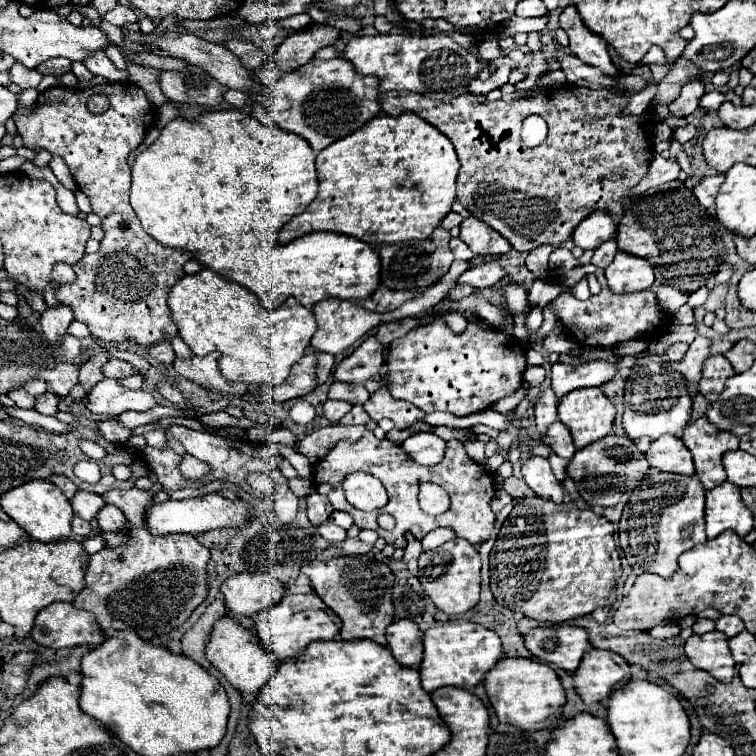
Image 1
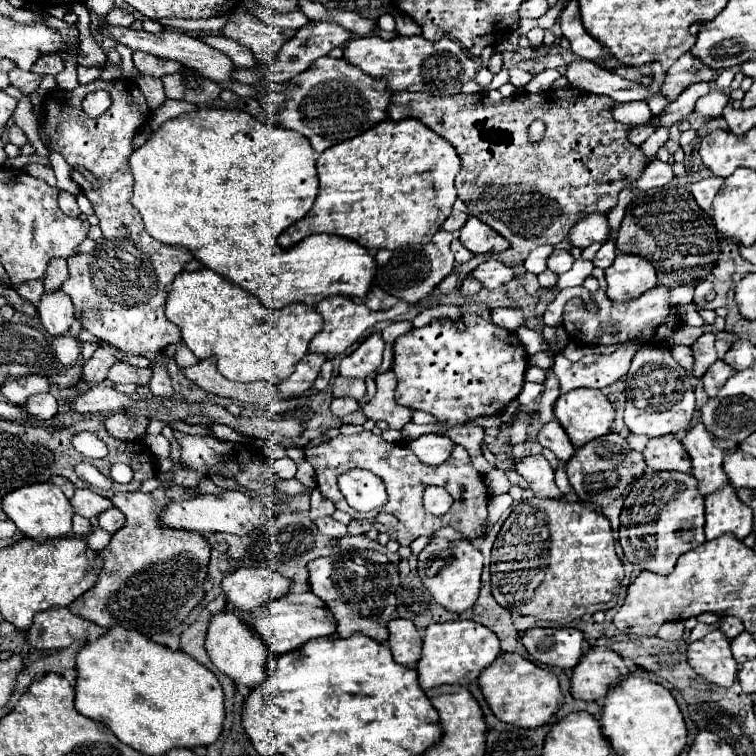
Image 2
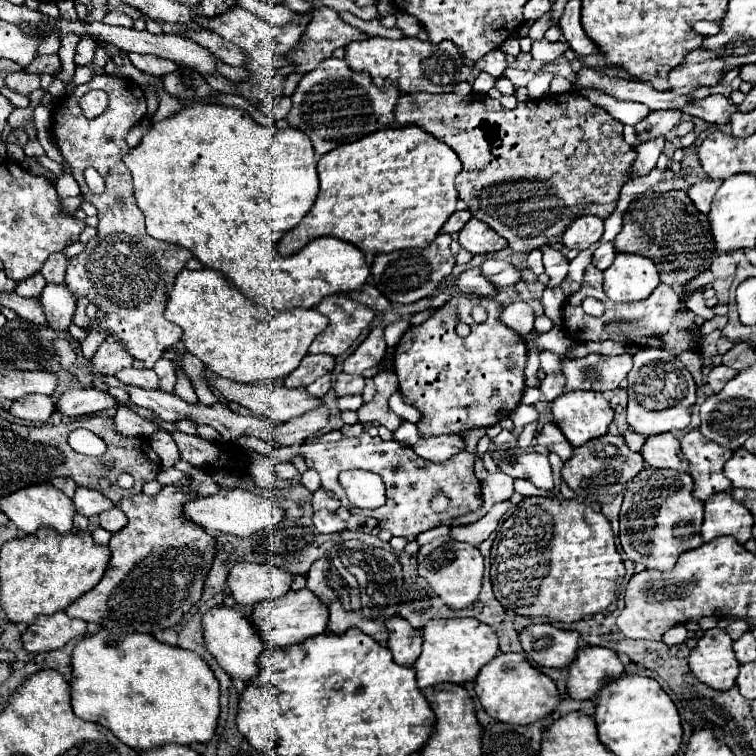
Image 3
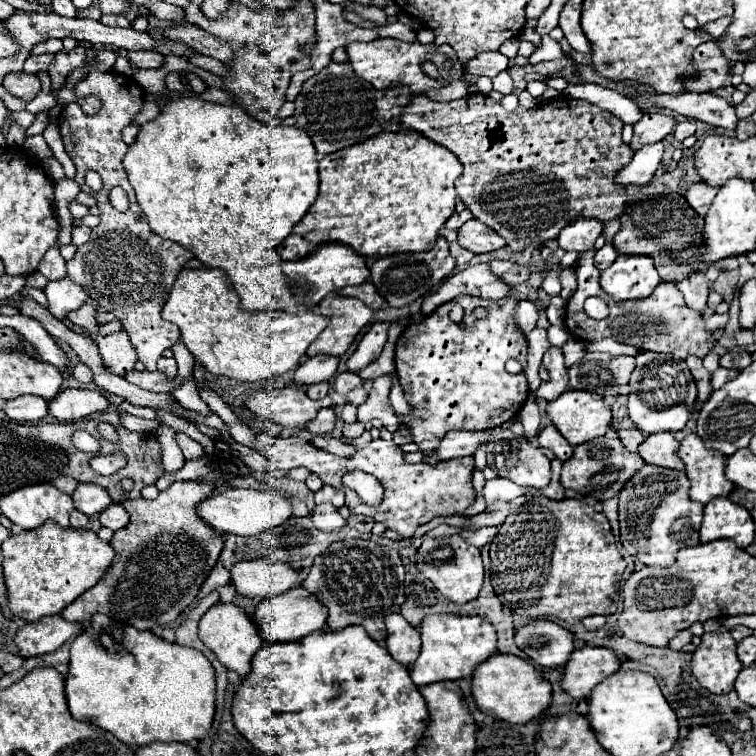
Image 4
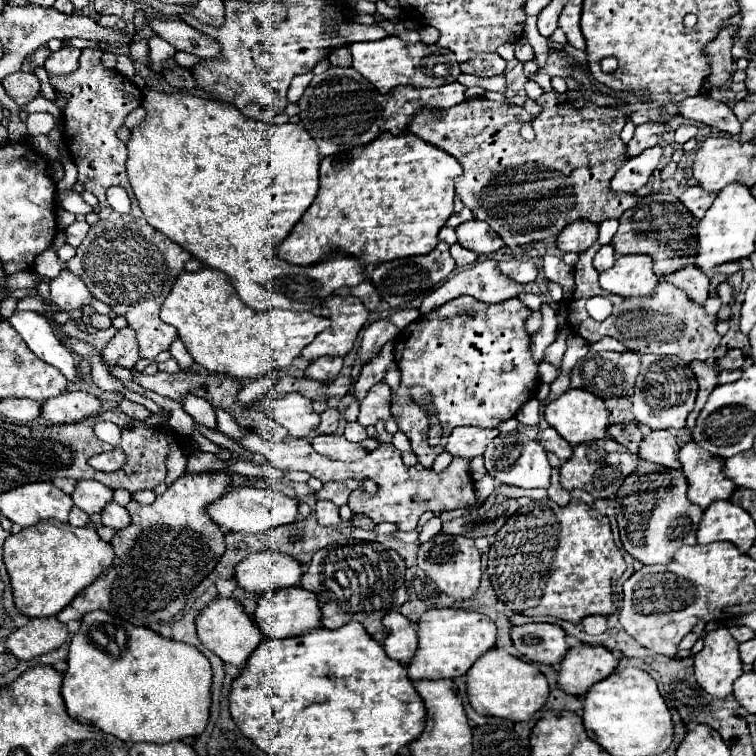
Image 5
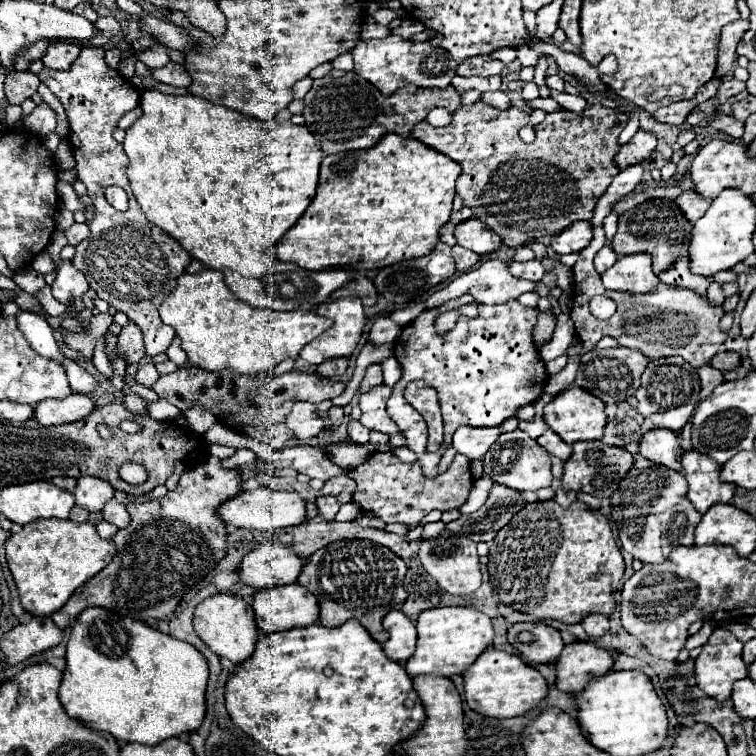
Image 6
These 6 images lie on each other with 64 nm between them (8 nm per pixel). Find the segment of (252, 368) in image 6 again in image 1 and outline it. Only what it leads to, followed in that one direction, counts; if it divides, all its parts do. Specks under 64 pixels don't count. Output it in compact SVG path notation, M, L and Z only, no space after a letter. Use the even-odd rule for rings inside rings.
M202 268L200 272L192 276L182 276L168 294L168 306L170 306L170 318L178 326L178 336L190 346L190 350L196 356L206 356L210 352L220 352L220 370L226 380L232 382L246 382L252 386L278 386L286 380L290 374L290 368L294 362L298 362L308 344L312 334L316 332L318 324L314 318L314 312L306 306L302 306L298 300L288 298L280 308L266 310L258 298L246 290L244 286L220 276L218 272L212 272L210 268Z

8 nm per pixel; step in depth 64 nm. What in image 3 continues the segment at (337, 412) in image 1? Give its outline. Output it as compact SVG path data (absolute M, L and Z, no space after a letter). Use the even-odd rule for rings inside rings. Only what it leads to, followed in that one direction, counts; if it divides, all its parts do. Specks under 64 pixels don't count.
M354 394L354 396L342 396L338 400L338 408L340 410L358 410L362 404L364 404L364 400L358 394Z

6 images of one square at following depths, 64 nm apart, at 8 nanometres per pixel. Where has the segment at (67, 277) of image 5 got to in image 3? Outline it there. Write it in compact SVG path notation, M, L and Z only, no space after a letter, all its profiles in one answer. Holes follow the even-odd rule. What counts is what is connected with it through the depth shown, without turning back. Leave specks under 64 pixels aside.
M46 284L40 302L44 306L44 314L48 318L50 328L56 332L68 330L68 324L72 322L72 314L76 310L76 298L74 294L70 294L68 286Z

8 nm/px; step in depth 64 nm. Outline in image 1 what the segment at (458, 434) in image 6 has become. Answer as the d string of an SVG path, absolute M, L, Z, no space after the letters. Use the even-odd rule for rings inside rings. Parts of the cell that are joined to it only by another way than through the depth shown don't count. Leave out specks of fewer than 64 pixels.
M432 432L412 434L402 442L402 448L410 454L410 458L422 466L434 466L444 458L446 442Z

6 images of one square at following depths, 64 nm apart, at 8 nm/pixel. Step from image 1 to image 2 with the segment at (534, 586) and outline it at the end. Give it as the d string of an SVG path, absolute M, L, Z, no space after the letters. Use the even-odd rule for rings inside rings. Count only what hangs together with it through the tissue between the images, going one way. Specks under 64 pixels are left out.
M530 498L520 502L512 508L510 516L522 518L532 516L532 520L542 520L542 530L548 532L548 536L542 536L542 542L548 542L548 550L542 552L536 558L530 560L518 560L518 562L500 562L490 568L492 572L492 594L496 602L512 612L520 612L522 616L534 616L550 622L562 622L568 624L576 618L582 618L584 614L594 614L596 610L604 610L608 602L616 596L616 590L620 586L618 576L622 574L622 562L614 550L614 536L612 528L606 516L582 506L578 502L568 500L546 500L546 498Z

